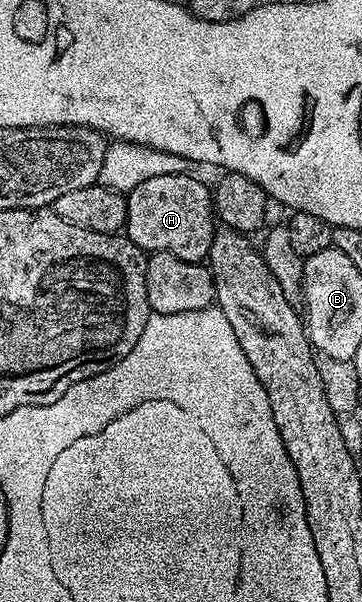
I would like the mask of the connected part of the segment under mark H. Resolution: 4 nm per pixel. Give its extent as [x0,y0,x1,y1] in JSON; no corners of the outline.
[123,174,218,264]

